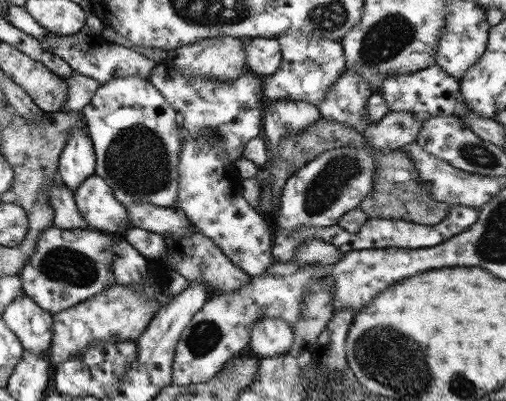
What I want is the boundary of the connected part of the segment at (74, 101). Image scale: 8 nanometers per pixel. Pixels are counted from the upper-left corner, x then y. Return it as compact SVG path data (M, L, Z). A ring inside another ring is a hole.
M72 72L64 78L67 85L65 104L61 107L62 112L80 112L83 107L90 103L100 83L88 76Z

